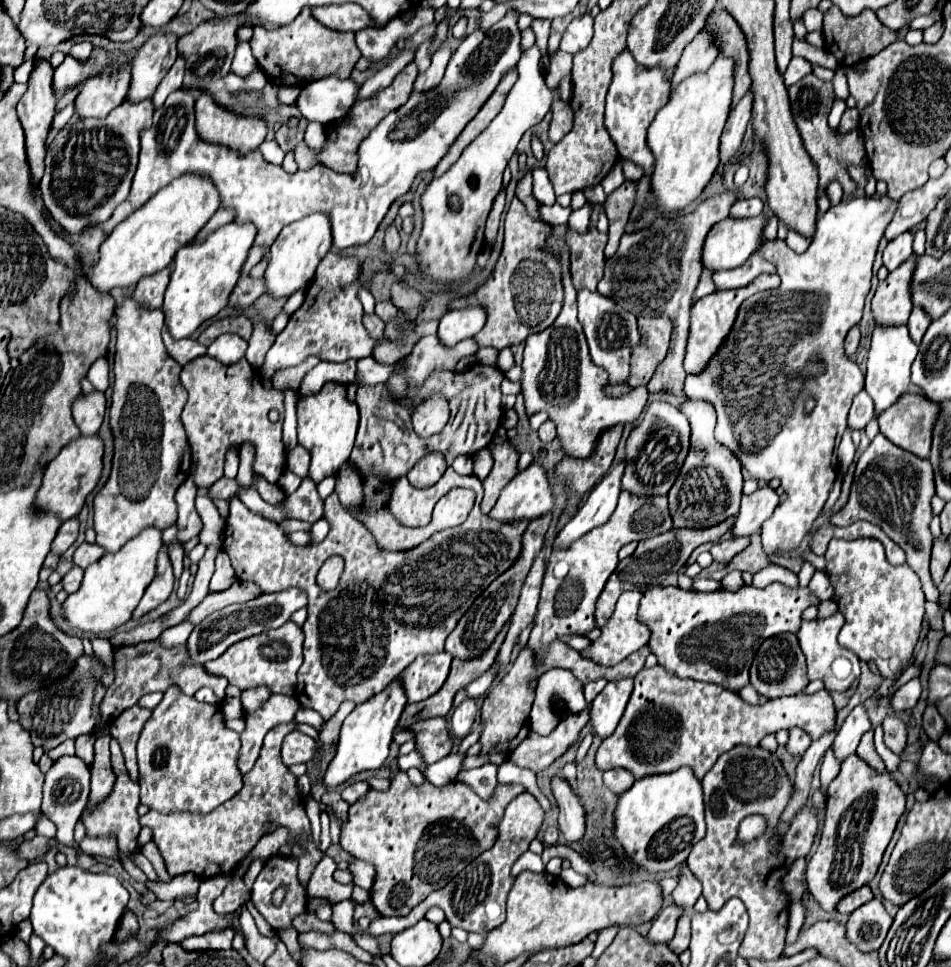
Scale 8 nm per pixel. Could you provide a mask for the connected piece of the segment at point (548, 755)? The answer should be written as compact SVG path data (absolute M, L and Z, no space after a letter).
M590 706L576 716L566 716L554 728L552 736L536 736L534 732L528 734L528 738L512 752L510 760L534 772L548 768L556 758L566 754L576 744L588 720L590 720Z

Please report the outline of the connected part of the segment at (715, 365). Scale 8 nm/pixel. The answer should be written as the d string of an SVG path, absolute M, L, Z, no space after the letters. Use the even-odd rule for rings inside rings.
M860 196L830 206L828 212L818 218L816 234L804 254L792 252L782 240L764 242L764 258L778 264L778 274L782 276L780 288L748 298L740 306L736 324L724 342L724 348L720 348L712 358L708 370L700 376L686 378L684 394L688 398L702 398L714 404L718 414L716 438L736 454L742 466L748 468L756 480L782 480L782 488L788 498L777 506L761 527L762 547L768 556L774 552L796 550L828 500L838 466L836 446L846 430L846 416L852 398L864 388L864 374L846 358L842 338L846 338L848 330L862 318L864 300L870 290L874 256L896 208L898 202L888 196ZM808 396L816 400L812 414L804 414L804 400Z

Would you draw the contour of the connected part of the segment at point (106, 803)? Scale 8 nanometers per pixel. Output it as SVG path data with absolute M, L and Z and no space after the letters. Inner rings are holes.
M112 740L110 744L110 750L112 750L112 770L116 774L116 782L114 782L114 788L112 792L100 802L96 804L94 808L88 808L84 810L84 818L82 822L86 824L86 834L88 836L106 836L108 832L116 832L116 840L118 840L118 860L122 862L124 870L138 882L146 882L146 874L134 864L132 860L132 854L140 848L138 846L138 834L140 834L140 822L138 822L138 804L140 804L140 786L136 782L130 780L128 772L126 772L126 766L124 766L124 756L122 756L122 750L120 746L116 744L116 740Z

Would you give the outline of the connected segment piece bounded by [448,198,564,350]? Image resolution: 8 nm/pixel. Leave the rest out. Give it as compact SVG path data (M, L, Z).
M518 198L512 200L504 222L502 254L494 266L492 276L472 294L452 300L448 304L448 308L486 308L486 326L480 330L480 334L476 334L476 342L480 346L492 346L496 350L502 350L506 346L520 344L530 334L542 332L552 326L558 318L564 302L564 286L560 254L546 244L550 232L552 228L548 228L548 224L542 224L540 220L534 220Z

